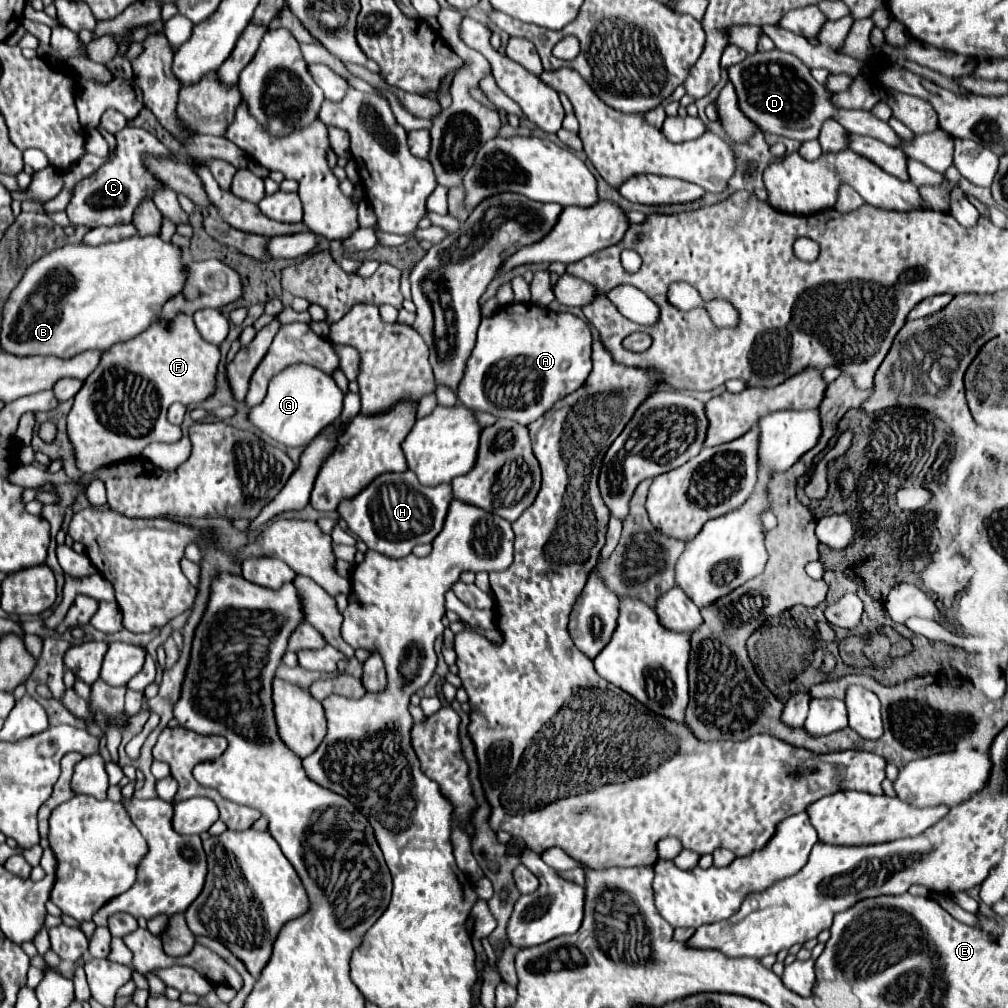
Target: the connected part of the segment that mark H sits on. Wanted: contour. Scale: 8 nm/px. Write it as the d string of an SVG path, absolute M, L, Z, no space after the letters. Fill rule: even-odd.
M406 470L406 472L390 472L390 474L382 474L378 476L366 490L362 490L358 494L358 498L352 498L352 500L344 500L340 506L338 506L338 512L340 516L348 522L350 530L354 534L358 534L366 546L370 550L376 550L380 554L386 554L390 558L404 558L412 552L414 546L418 544L428 544L432 542L440 530L442 530L442 524L444 524L444 518L446 518L446 512L448 512L448 506L452 502L452 486L450 484L442 484L442 486L422 486L416 478L416 474L412 470Z

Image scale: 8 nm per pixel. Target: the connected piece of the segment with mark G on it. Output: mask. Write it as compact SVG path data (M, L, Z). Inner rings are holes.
M294 364L278 372L276 378L270 380L266 398L258 406L250 408L248 420L266 436L288 448L306 446L324 426L328 426L340 416L342 398L344 394L334 382L334 378L330 378L330 374L322 374L322 370L314 366Z

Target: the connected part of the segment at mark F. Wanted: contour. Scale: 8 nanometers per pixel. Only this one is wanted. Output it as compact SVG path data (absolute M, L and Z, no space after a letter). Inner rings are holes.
M180 314L174 322L162 322L160 316L136 338L116 344L102 352L102 358L94 372L84 380L82 388L74 396L72 410L68 414L68 436L76 448L78 468L86 474L112 460L124 460L128 456L140 456L150 442L176 442L178 426L166 420L166 410L172 402L196 404L206 400L214 392L214 374L220 360L218 346L204 342L192 322L192 316Z

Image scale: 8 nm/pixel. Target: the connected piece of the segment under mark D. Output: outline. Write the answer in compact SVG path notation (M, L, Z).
M782 50L756 52L750 58L746 58L746 62L732 66L728 76L736 88L738 106L742 114L746 114L746 118L750 118L762 132L806 142L806 140L816 140L824 120L836 118L852 134L872 136L894 148L902 144L902 138L892 130L892 126L876 118L872 112L842 110L832 106L830 92L812 78L810 70L796 56L788 52Z

